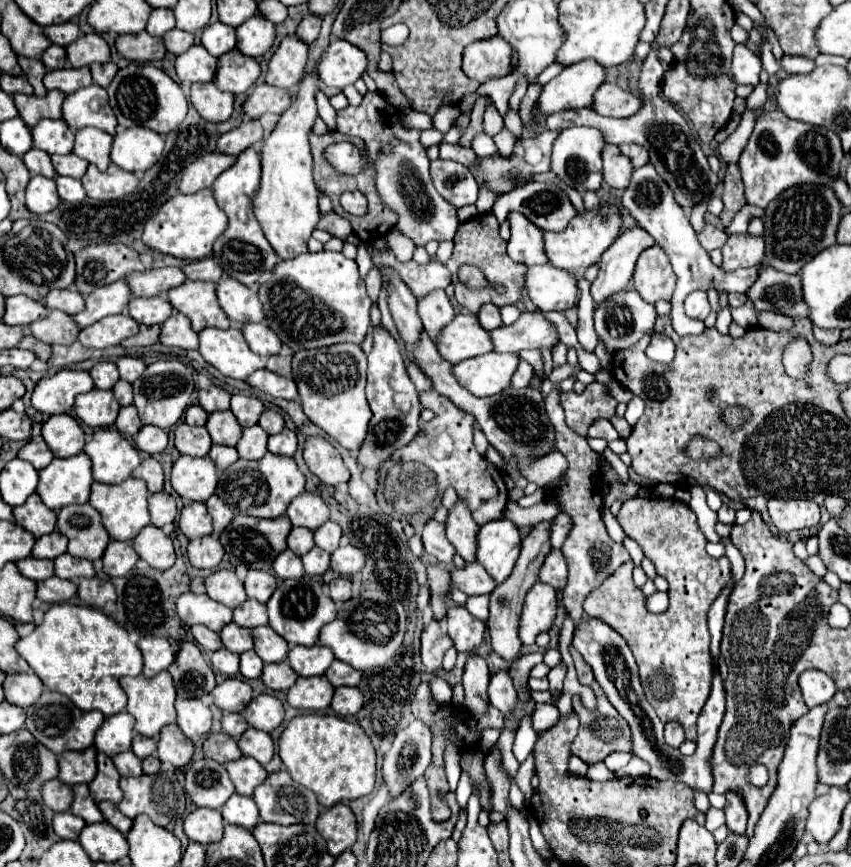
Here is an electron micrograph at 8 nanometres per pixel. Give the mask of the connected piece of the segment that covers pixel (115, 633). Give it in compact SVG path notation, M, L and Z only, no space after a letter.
M53 604L43 622L15 648L49 690L69 696L81 710L99 710L105 716L123 712L127 706L119 678L125 674L139 676L143 670L141 650L129 640L129 634L91 606Z

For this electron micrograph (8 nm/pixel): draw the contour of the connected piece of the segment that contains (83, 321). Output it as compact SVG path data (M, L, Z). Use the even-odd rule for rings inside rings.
M117 280L109 286L101 286L85 298L85 310L73 316L73 320L77 322L79 328L85 328L105 316L121 314L127 308L129 298L131 298L131 290L125 280Z

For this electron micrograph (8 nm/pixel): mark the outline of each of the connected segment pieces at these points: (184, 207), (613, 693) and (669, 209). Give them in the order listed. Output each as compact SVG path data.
M201 190L197 194L187 194L187 196L177 194L169 202L165 202L145 224L141 240L149 248L155 248L163 254L171 254L183 260L201 260L211 254L213 242L225 228L227 228L227 218L225 212L217 206L213 192Z
M583 614L581 622L575 626L571 644L577 648L577 652L583 656L583 660L593 668L595 680L599 682L603 692L607 694L609 702L627 720L627 724L631 728L631 738L633 738L631 754L649 762L651 776L655 780L681 780L681 782L689 784L695 792L711 794L713 792L713 770L709 770L709 758L713 754L717 730L719 730L723 714L725 714L725 690L723 690L721 676L717 672L713 676L711 696L709 696L707 704L703 706L697 720L697 752L693 754L693 758L687 758L679 750L665 746L663 722L657 718L653 706L647 702L647 698L643 694L643 686L639 682L635 658L625 642L625 638L621 638L621 634L617 634L605 622L599 622L599 618L589 618L587 614Z
M647 164L643 168L637 168L631 174L631 184L623 192L621 202L629 210L629 214L637 220L637 224L641 228L645 228L657 240L657 244L665 250L665 254L669 256L669 262L671 262L671 266L673 266L673 270L677 274L677 286L675 286L673 298L671 298L671 320L673 320L673 330L679 336L701 334L705 330L703 321L685 318L683 300L685 300L685 296L689 292L707 290L707 288L721 288L721 290L727 290L728 293L745 293L747 288L757 280L761 266L741 268L741 270L735 270L735 272L727 274L727 272L723 272L721 268L717 268L712 263L709 254L697 242L695 230L689 224L689 218L687 218L685 210L675 202L673 190L669 188L669 184L663 182L663 178L657 174L657 170L651 164Z

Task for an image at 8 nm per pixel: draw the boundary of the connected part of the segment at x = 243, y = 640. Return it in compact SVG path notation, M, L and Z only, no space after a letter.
M235 622L227 624L223 630L221 630L221 642L227 650L231 652L245 652L245 650L251 650L253 648L253 636L251 636L251 630L249 628L241 628L237 626Z

